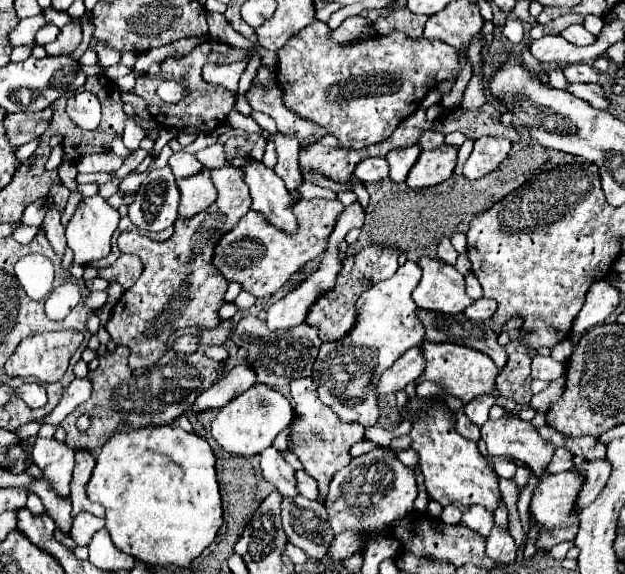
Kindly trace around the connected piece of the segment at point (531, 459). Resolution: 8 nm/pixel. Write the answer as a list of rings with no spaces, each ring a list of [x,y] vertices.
[[[514,415],[514,417],[500,417],[498,421],[486,421],[480,427],[480,433],[482,433],[482,441],[486,443],[490,455],[516,457],[516,459],[524,461],[534,471],[534,475],[538,479],[548,475],[548,465],[552,461],[552,455],[554,455],[556,447],[550,441],[544,441],[538,435],[538,431],[532,427],[530,421],[522,421],[522,419],[518,419],[518,415]]]

